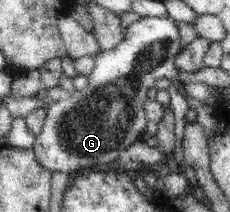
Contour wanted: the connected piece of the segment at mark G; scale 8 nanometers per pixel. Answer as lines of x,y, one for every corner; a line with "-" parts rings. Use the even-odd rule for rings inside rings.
140,18
126,29
125,38
111,50
94,55
94,69
88,76
88,85
71,96
52,101
46,111
46,119
34,145
35,157
43,168
51,172
70,173
88,166
104,166
107,162
117,161
125,155
129,146
139,141
141,132
145,130
148,118
143,110
143,102
147,97
147,88
154,85
158,78
174,72
175,58
182,50
182,38
178,24
171,18

